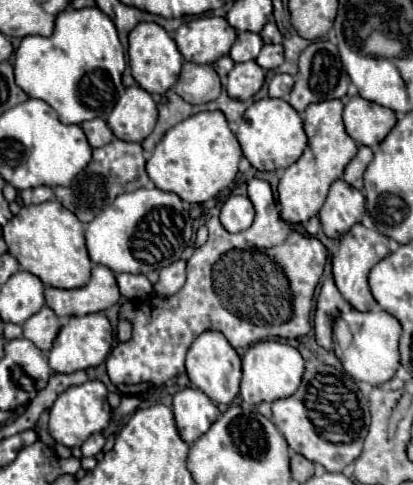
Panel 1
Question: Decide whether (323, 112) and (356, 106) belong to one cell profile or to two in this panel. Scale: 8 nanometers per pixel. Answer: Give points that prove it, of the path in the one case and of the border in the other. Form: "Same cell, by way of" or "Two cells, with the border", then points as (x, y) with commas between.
Two cells, with the border (345, 100), (342, 114), (345, 131), (358, 145)

